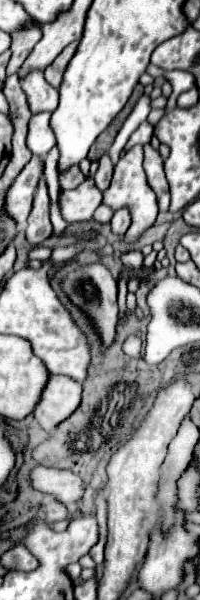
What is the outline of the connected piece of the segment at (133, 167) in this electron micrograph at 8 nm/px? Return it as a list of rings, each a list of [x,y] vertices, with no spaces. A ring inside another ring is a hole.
[[[142,145],[132,147],[132,149],[130,149],[126,155],[122,155],[120,161],[116,163],[112,183],[110,183],[110,187],[104,191],[104,205],[108,205],[112,211],[118,211],[118,209],[122,209],[122,207],[126,207],[126,209],[130,211],[132,223],[130,223],[126,235],[124,235],[124,241],[128,241],[128,243],[136,243],[136,241],[144,235],[144,231],[154,225],[154,221],[156,221],[156,217],[158,217],[158,201],[156,201],[156,195],[154,195],[154,191],[150,189],[150,185],[148,185],[148,181],[146,181],[142,161],[144,161]]]

